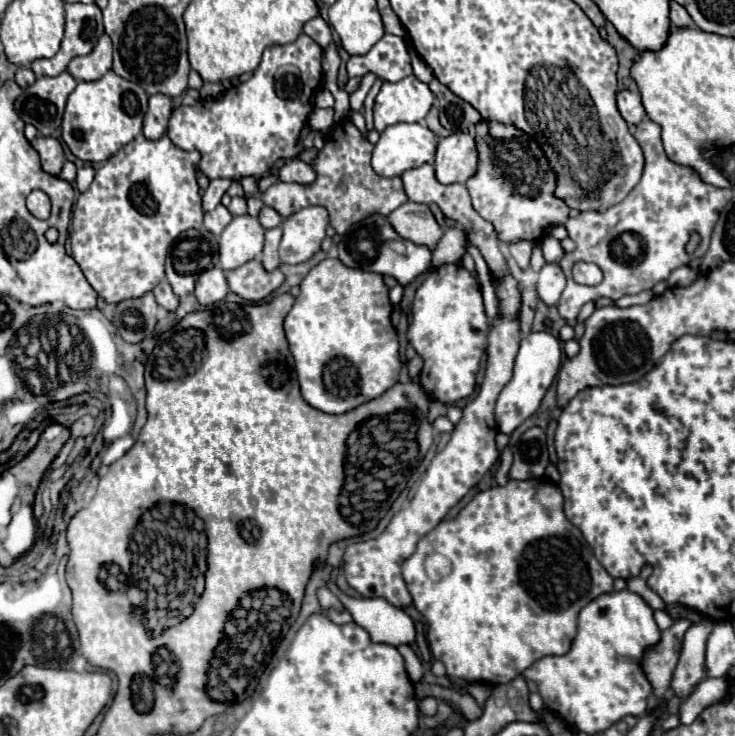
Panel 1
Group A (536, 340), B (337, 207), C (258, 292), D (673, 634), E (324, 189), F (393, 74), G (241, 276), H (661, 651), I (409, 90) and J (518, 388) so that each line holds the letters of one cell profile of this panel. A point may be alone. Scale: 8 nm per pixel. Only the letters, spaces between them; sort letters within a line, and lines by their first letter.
A J
B E
C G
D H
F
I

